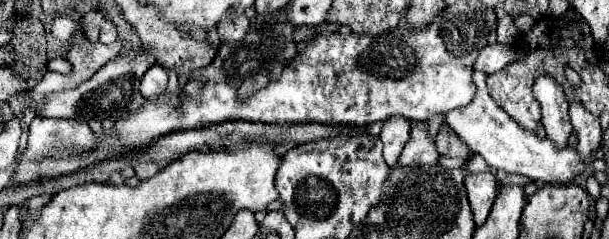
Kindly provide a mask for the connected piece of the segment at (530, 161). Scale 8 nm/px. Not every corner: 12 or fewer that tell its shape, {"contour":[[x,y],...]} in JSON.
{"contour":[[474,71],[476,95],[446,113],[494,169],[568,183],[586,171],[572,147],[518,127]]}

